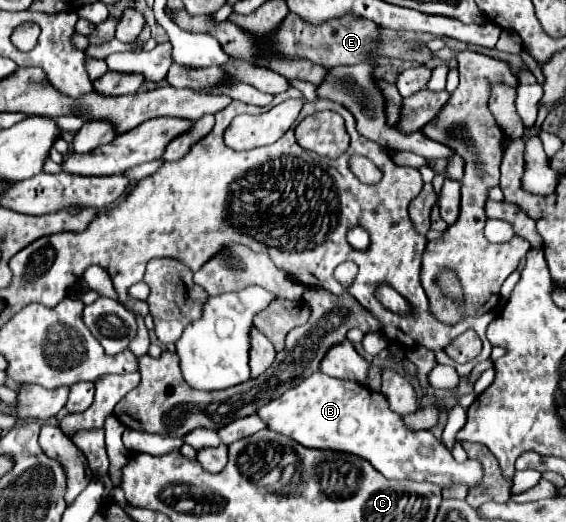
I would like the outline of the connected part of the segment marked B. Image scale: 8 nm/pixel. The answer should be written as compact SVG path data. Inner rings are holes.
M321 371L313 373L311 377L303 379L299 385L287 389L281 397L269 401L259 409L259 417L269 425L269 429L283 433L285 437L311 447L311 449L331 449L331 451L343 451L357 455L365 461L369 461L381 475L387 479L411 479L411 481L427 481L435 483L441 489L451 487L453 483L465 483L467 489L475 487L483 479L483 465L477 459L467 459L463 463L457 463L447 449L447 445L437 439L431 431L411 431L405 429L403 417L391 411L389 401L383 393L371 391L363 387L361 383L333 379Z

